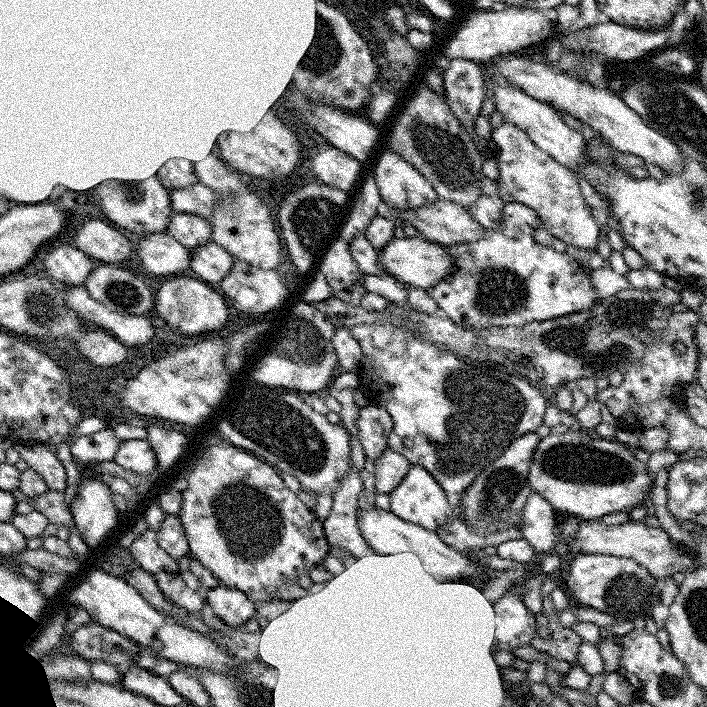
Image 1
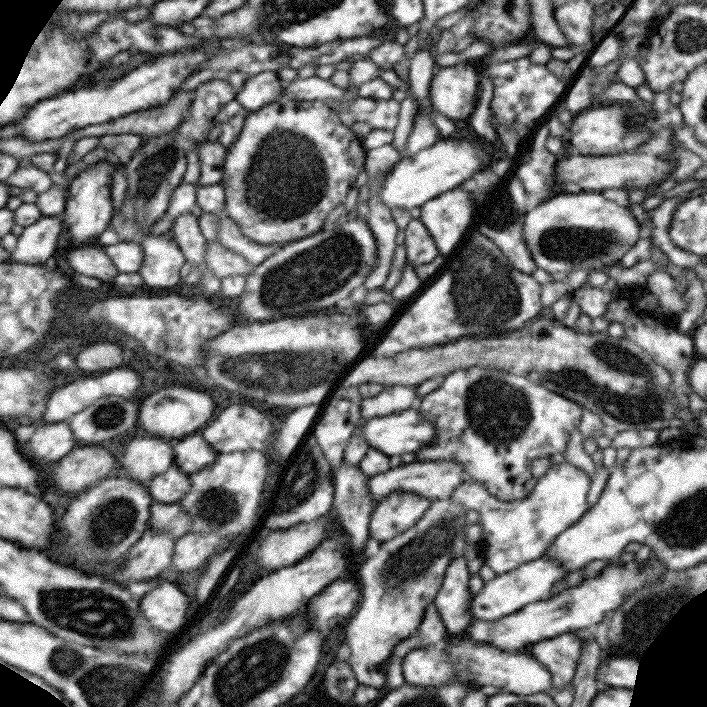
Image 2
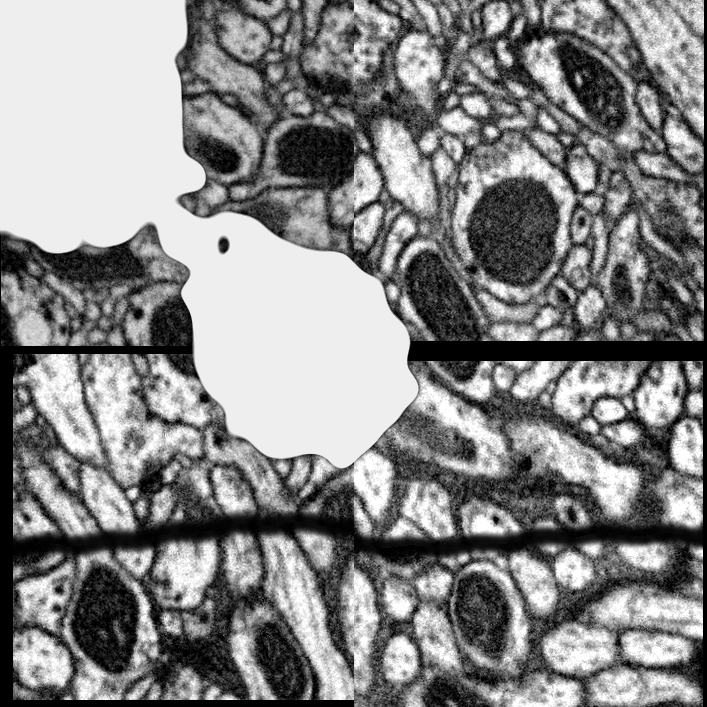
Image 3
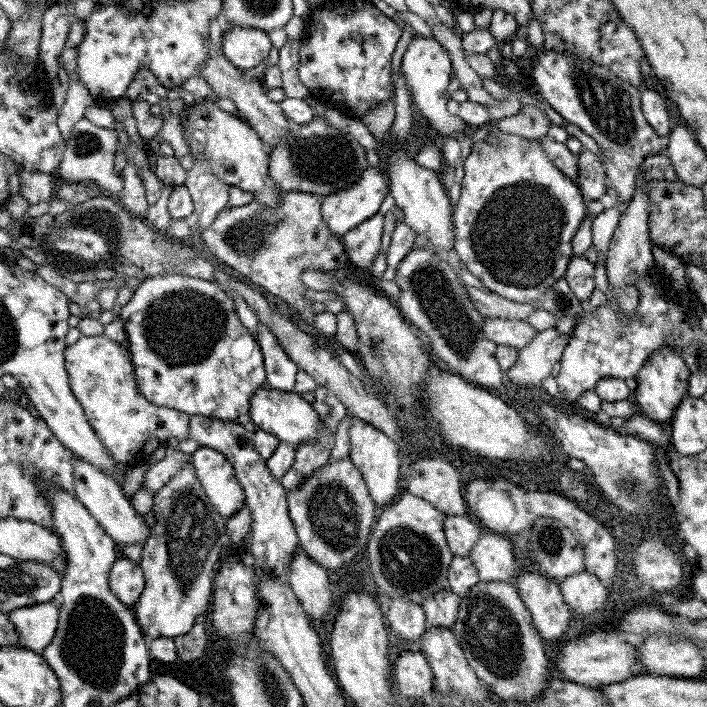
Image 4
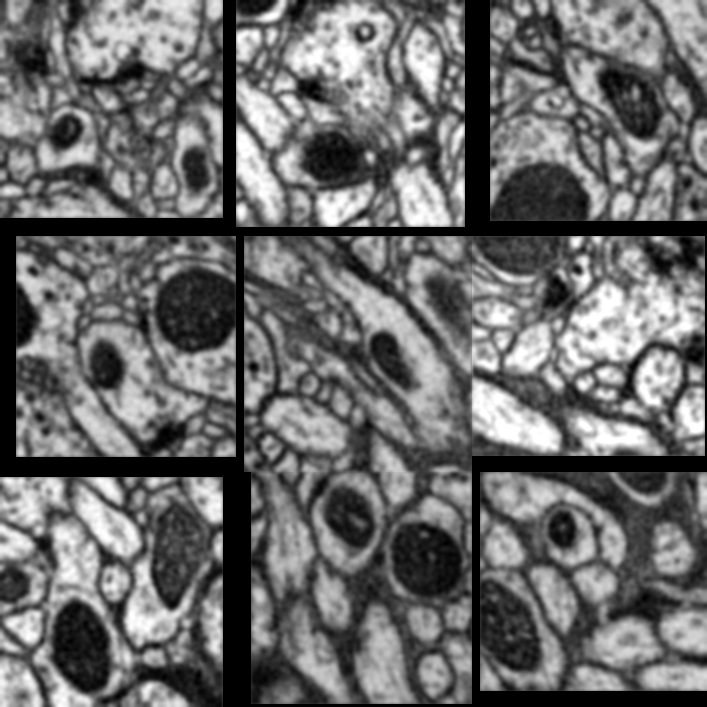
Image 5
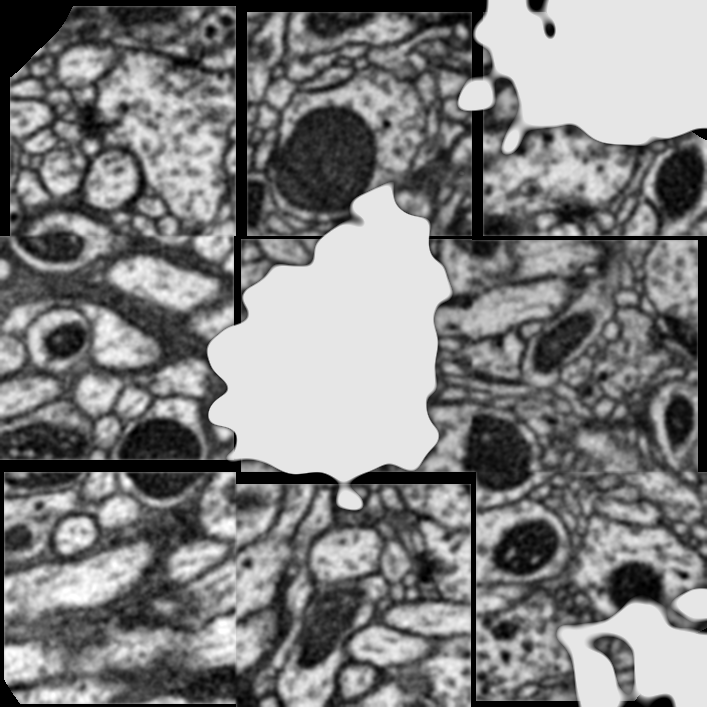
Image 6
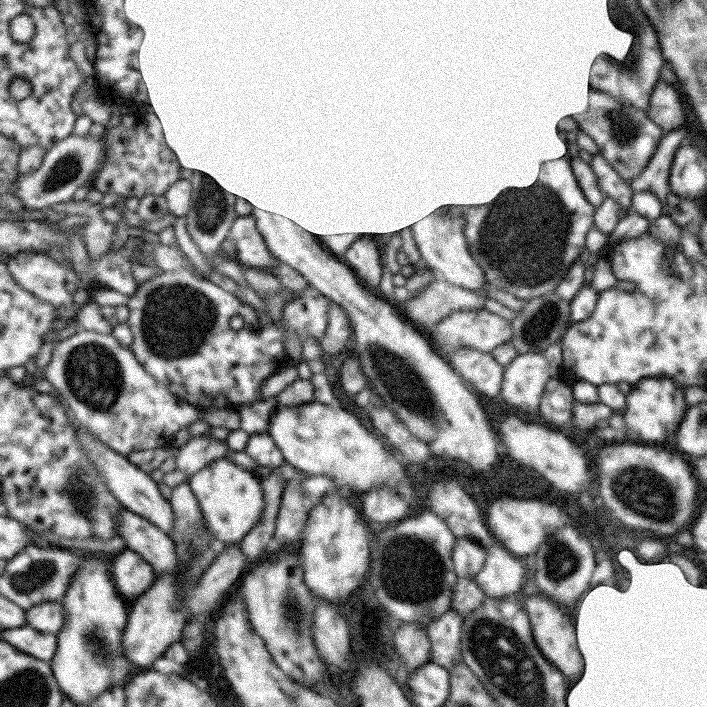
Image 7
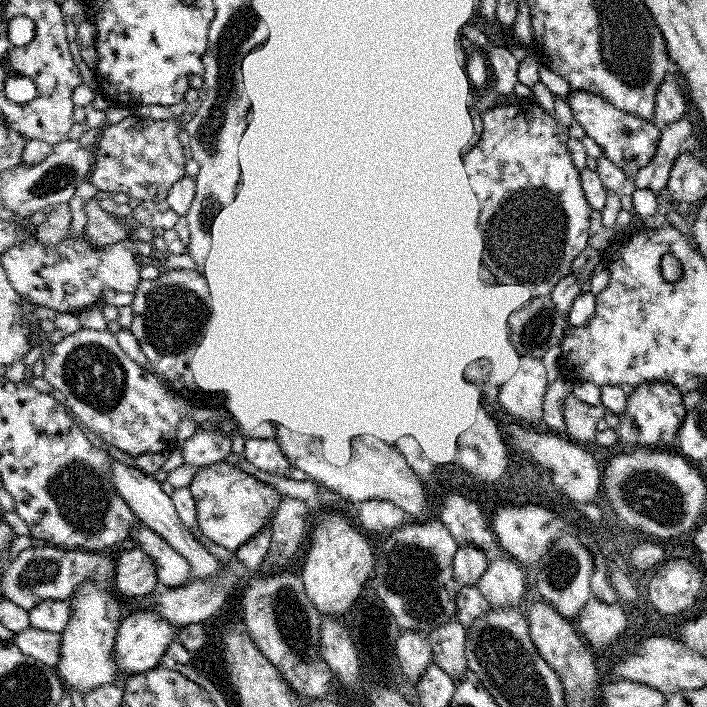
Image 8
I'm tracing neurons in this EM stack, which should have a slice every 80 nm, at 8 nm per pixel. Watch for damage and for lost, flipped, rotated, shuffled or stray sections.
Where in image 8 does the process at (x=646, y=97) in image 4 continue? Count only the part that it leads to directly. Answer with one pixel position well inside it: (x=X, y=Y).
(x=669, y=106)

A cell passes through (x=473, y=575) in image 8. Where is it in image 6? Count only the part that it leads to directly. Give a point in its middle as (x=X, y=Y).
(x=133, y=402)

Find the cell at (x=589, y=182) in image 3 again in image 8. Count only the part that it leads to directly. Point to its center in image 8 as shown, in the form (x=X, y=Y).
(x=615, y=181)

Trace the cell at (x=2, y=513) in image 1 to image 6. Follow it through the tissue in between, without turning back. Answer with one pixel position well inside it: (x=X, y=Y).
(x=20, y=119)

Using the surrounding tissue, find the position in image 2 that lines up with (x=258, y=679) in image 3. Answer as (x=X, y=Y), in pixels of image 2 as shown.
(x=258, y=697)

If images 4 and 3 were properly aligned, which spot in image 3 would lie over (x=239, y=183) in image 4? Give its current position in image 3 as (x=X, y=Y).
(x=241, y=181)

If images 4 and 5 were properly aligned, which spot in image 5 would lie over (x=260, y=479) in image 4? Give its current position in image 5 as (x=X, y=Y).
(x=275, y=475)

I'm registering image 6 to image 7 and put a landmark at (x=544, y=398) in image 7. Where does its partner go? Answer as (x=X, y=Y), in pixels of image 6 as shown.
(x=184, y=239)

